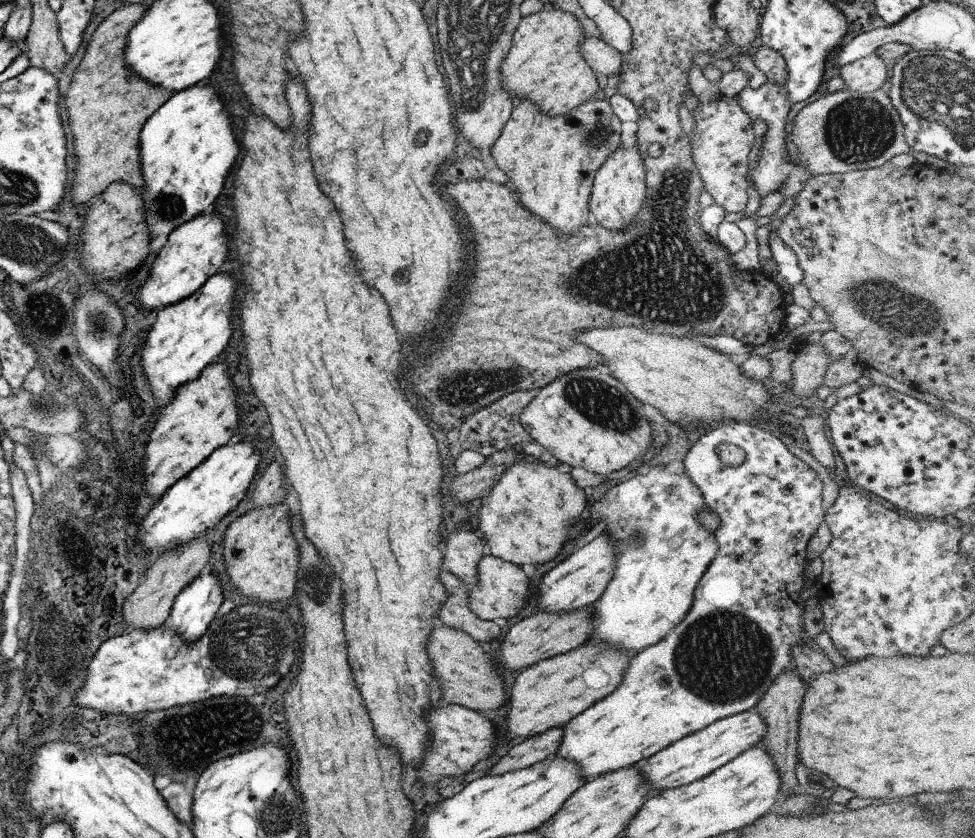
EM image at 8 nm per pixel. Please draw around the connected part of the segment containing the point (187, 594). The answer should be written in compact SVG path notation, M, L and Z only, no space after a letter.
M202 572L176 596L165 624L189 643L198 640L215 619L224 598L220 580L212 572Z

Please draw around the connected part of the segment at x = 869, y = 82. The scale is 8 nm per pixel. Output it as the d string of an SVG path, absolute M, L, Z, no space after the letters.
M875 52L840 67L846 88L852 91L874 92L886 82L886 62Z

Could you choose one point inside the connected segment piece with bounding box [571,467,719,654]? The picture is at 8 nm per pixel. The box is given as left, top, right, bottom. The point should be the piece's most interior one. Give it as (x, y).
(663, 550)

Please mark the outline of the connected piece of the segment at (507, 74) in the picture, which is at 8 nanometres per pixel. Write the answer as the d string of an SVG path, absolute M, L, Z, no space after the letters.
M554 6L522 17L514 31L511 49L501 64L503 87L515 101L530 99L548 116L564 115L591 96L599 96L598 78L581 51L586 38L576 16Z

